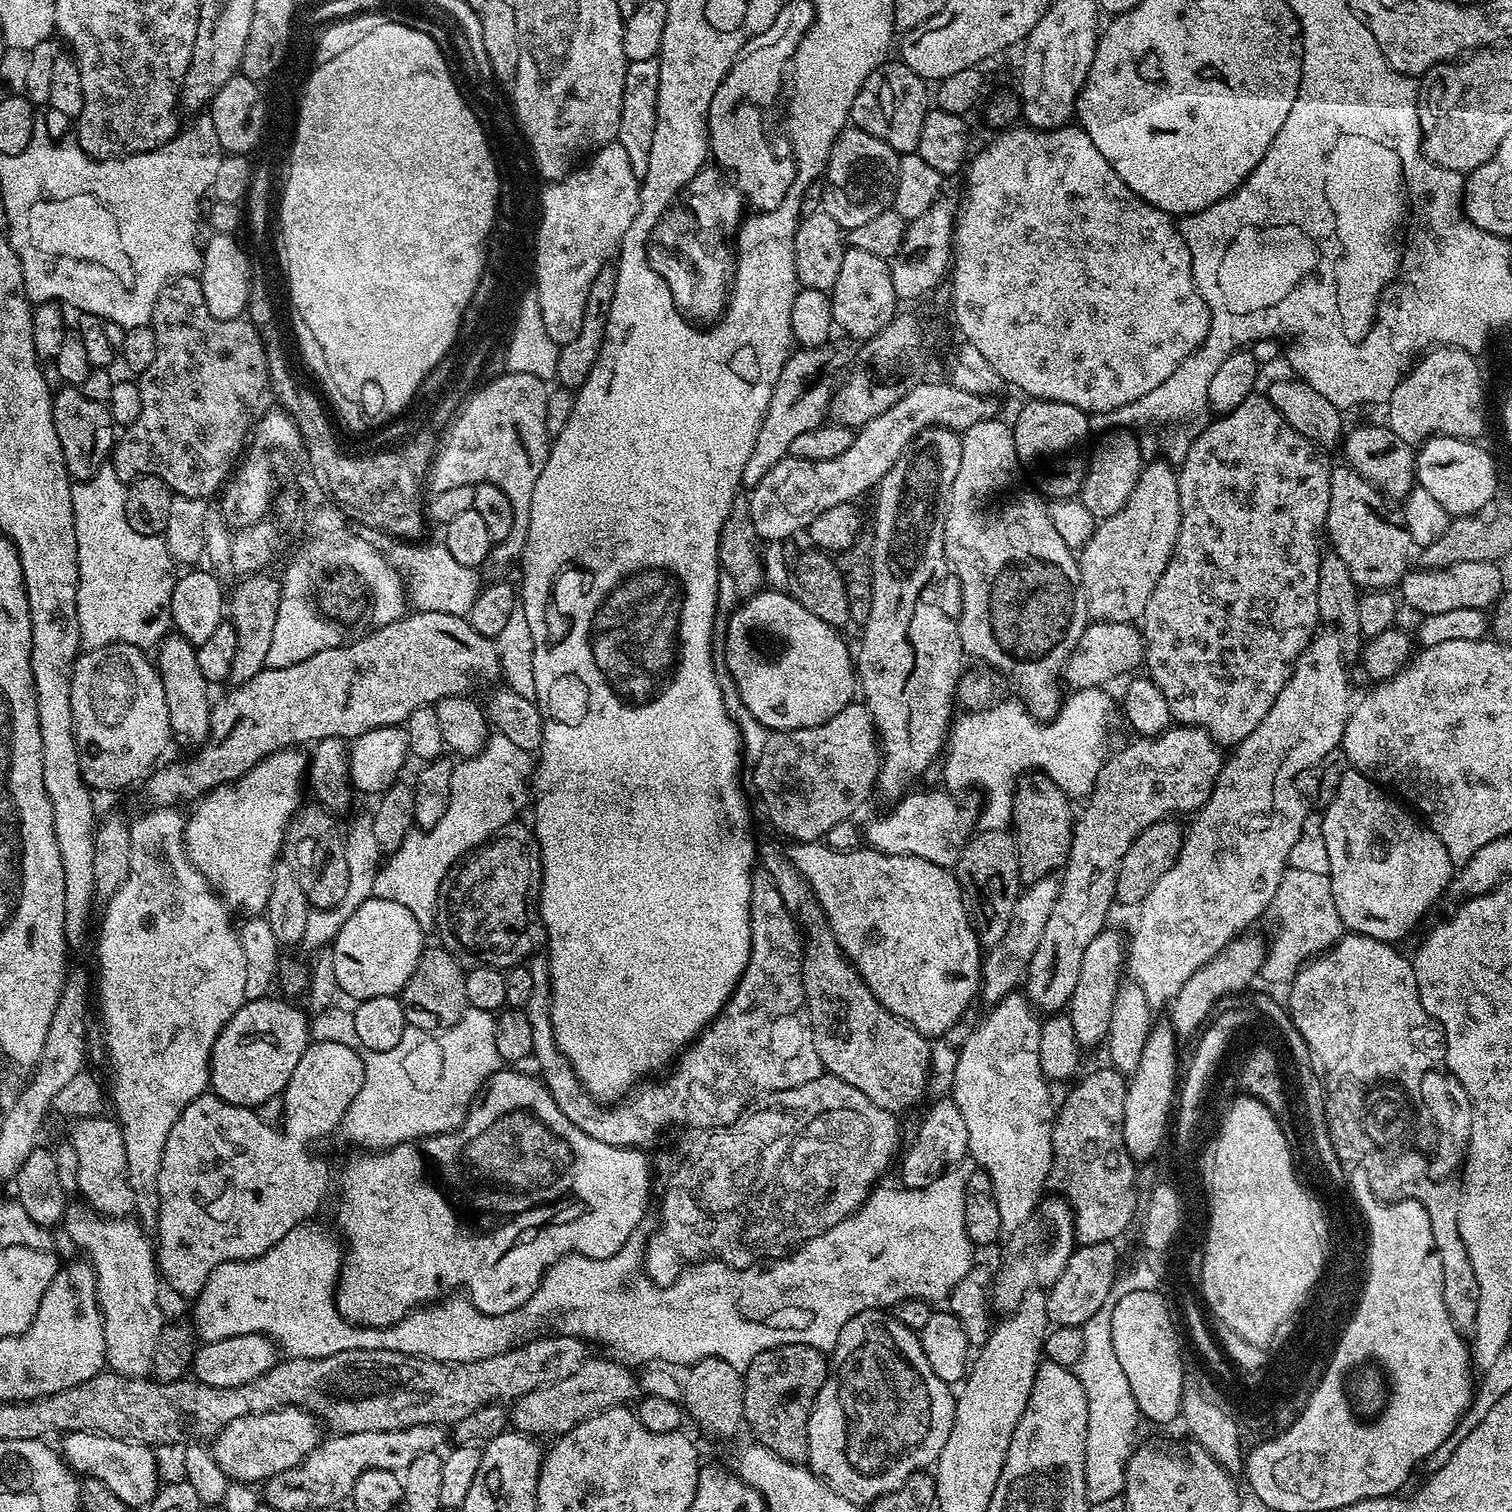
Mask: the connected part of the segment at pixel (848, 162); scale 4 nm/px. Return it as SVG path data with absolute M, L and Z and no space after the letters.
M855 126L845 128L836 135L826 169L826 181L832 187L832 196L840 204L825 203L822 211L830 214L830 218L834 218L834 222L838 222L842 229L866 226L870 218L878 218L878 214L892 208L899 165L900 156L890 146L886 146L886 142Z

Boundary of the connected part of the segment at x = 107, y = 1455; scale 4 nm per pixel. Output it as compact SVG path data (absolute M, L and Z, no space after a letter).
M69 1432L63 1437L64 1448L62 1455L69 1468L77 1474L96 1476L122 1502L128 1504L129 1509L143 1509L156 1497L156 1492L162 1486L160 1468L156 1465L156 1456L147 1444L133 1444L130 1440L119 1440L109 1436L97 1436L95 1432Z

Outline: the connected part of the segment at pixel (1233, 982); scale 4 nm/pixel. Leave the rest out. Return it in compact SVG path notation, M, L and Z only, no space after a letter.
M1246 934L1228 943L1217 956L1212 958L1204 967L1187 979L1175 999L1171 1001L1169 1021L1177 1035L1184 1036L1195 1032L1209 1019L1215 1005L1223 996L1241 993L1254 978L1259 977L1259 971L1264 964L1267 945L1265 939Z

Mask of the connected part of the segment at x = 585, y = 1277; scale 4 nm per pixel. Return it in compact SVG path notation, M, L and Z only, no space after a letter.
M961 1163L942 1178L938 1178L938 1182L934 1182L925 1188L911 1189L911 1191L907 1193L908 1197L906 1197L905 1200L904 1195L906 1195L906 1192L903 1187L877 1187L869 1194L868 1199L856 1209L853 1215L846 1217L844 1220L840 1220L837 1224L828 1225L828 1229L822 1234L818 1234L814 1238L804 1241L804 1243L799 1245L791 1254L779 1260L771 1261L767 1266L732 1268L729 1264L723 1264L723 1262L718 1259L709 1258L699 1262L689 1263L687 1267L677 1275L674 1283L667 1286L661 1286L659 1284L653 1284L652 1281L648 1279L647 1275L641 1274L644 1266L646 1244L643 1239L640 1241L641 1237L639 1235L634 1235L629 1238L628 1247L625 1251L614 1254L610 1258L595 1260L589 1256L578 1256L575 1254L561 1256L558 1262L554 1262L546 1270L546 1274L538 1286L538 1290L534 1290L534 1294L531 1298L529 1298L518 1310L514 1310L513 1312L507 1312L501 1316L491 1316L485 1312L479 1312L479 1310L472 1305L471 1299L469 1299L467 1295L452 1294L443 1302L433 1302L427 1306L417 1308L415 1312L411 1312L409 1316L403 1316L397 1324L391 1324L389 1328L362 1328L355 1324L351 1324L348 1320L342 1319L340 1311L336 1309L336 1284L340 1280L340 1266L342 1263L341 1241L337 1239L337 1237L335 1240L326 1229L319 1228L316 1222L305 1222L299 1224L294 1230L290 1230L290 1234L286 1234L286 1238L282 1238L282 1242L278 1242L270 1250L266 1250L266 1254L255 1256L253 1260L231 1260L225 1264L219 1264L214 1269L206 1282L203 1292L200 1293L198 1299L195 1301L195 1304L197 1303L196 1322L194 1321L195 1335L199 1337L201 1341L207 1342L209 1340L230 1338L231 1336L241 1336L242 1334L262 1334L263 1336L275 1340L283 1351L285 1348L285 1350L288 1351L285 1353L287 1353L289 1357L329 1356L330 1354L338 1354L342 1350L381 1348L382 1350L394 1350L402 1354L410 1354L411 1356L422 1356L429 1360L474 1362L475 1360L490 1358L491 1356L497 1356L498 1354L507 1352L508 1349L513 1347L521 1338L535 1333L537 1331L535 1328L539 1326L540 1320L564 1320L562 1332L565 1336L578 1336L585 1342L597 1340L598 1343L605 1344L606 1347L613 1348L616 1352L621 1352L621 1354L616 1353L621 1357L629 1356L629 1358L624 1357L629 1361L652 1360L648 1362L659 1362L664 1366L675 1366L674 1364L691 1366L697 1364L702 1358L722 1358L726 1362L730 1362L730 1366L734 1366L741 1370L747 1370L754 1362L754 1358L758 1358L758 1354L762 1354L766 1350L777 1348L783 1344L805 1344L806 1346L814 1346L820 1352L828 1354L835 1349L836 1343L838 1342L838 1334L842 1334L842 1326L846 1326L846 1322L850 1322L850 1318L854 1318L863 1312L891 1309L895 1304L902 1302L906 1298L918 1298L919 1300L927 1300L929 1302L937 1302L936 1300L940 1300L940 1302L947 1301L948 1295L952 1292L952 1288L958 1286L958 1282L962 1282L962 1278L966 1278L968 1271L974 1267L974 1260L972 1260L974 1245L972 1239L966 1234L964 1195L966 1194L966 1178L973 1171L974 1168L971 1163Z

